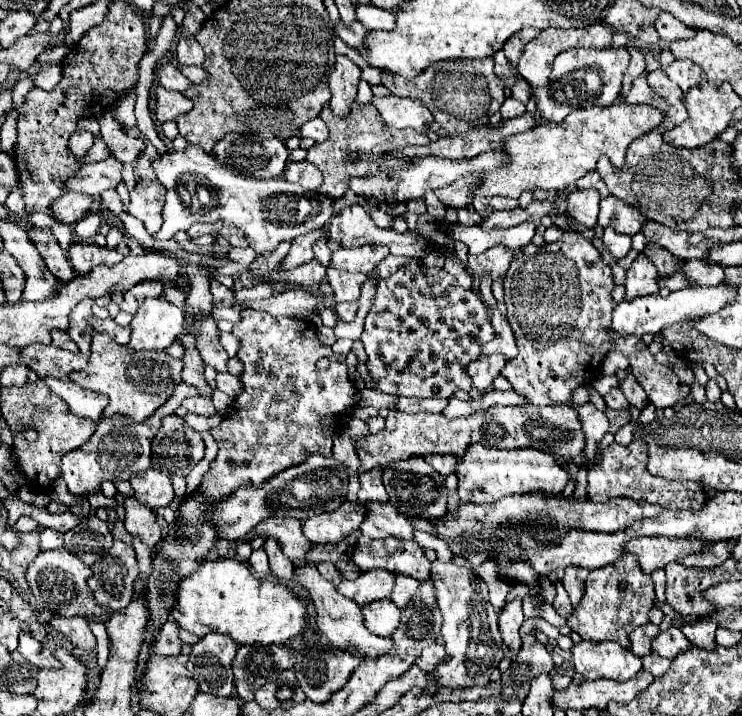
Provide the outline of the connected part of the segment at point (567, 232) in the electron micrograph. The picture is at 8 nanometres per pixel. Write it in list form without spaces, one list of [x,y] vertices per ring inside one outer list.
[[[564,194],[556,200],[554,208],[550,210],[550,218],[554,226],[562,228],[564,232],[562,238],[556,244],[544,244],[544,246],[528,244],[522,252],[514,254],[512,264],[504,276],[504,302],[508,308],[508,322],[516,336],[516,346],[520,352],[514,360],[506,362],[500,374],[512,384],[514,392],[524,396],[534,406],[546,406],[546,404],[574,406],[580,412],[580,422],[586,434],[586,456],[588,460],[592,460],[598,442],[608,432],[608,420],[592,404],[578,406],[570,398],[574,388],[590,384],[596,378],[600,368],[600,360],[596,360],[596,356],[604,358],[610,350],[616,348],[616,336],[608,330],[608,324],[612,322],[612,310],[616,306],[612,298],[614,278],[610,266],[602,260],[602,254],[594,248],[594,244],[570,228],[570,216]]]

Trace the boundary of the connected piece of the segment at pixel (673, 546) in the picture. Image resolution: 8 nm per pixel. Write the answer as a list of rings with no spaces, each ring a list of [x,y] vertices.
[[[650,536],[650,538],[636,538],[624,544],[624,554],[634,554],[638,558],[638,566],[642,572],[652,574],[656,568],[664,568],[668,562],[682,560],[694,552],[700,552],[702,544],[696,536],[686,538],[664,538],[664,536]]]

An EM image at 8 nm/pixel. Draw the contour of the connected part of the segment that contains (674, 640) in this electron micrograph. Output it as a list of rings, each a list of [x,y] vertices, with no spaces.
[[[670,626],[666,632],[660,632],[654,640],[652,640],[652,650],[656,654],[660,654],[662,658],[676,658],[680,652],[688,650],[692,646],[692,642],[682,634],[680,628]]]

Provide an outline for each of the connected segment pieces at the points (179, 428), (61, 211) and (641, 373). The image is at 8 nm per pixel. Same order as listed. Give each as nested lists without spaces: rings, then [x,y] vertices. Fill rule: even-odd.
[[[172,414],[166,416],[158,434],[152,440],[152,466],[160,472],[164,472],[166,476],[188,476],[188,472],[192,470],[192,466],[196,462],[200,462],[204,456],[204,440],[202,436],[192,430],[190,426],[186,426],[184,418]]]
[[[64,192],[58,200],[50,204],[52,218],[58,224],[76,224],[86,216],[92,202],[94,202],[92,196],[80,196],[78,192]]]
[[[618,338],[618,350],[628,356],[630,370],[656,408],[670,408],[690,394],[690,388],[668,366],[654,360],[648,346],[640,338]]]

